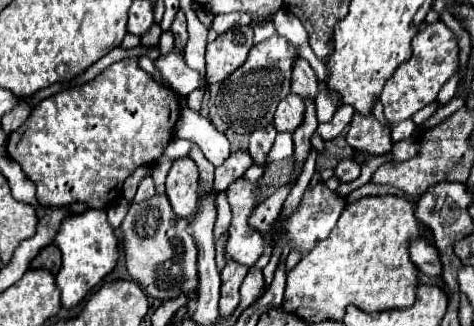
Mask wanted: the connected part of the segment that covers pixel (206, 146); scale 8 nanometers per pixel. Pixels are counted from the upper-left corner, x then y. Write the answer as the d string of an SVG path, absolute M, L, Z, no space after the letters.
M191 108L181 110L181 118L175 126L175 136L195 142L213 166L221 166L229 158L227 136L215 130L215 126L207 118Z

